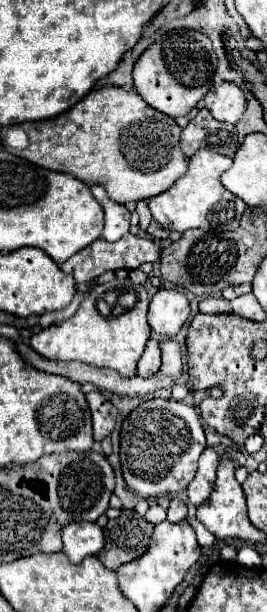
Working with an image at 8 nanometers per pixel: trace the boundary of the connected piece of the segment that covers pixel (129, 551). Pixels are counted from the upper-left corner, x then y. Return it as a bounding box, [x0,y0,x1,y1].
[99,512,153,570]

